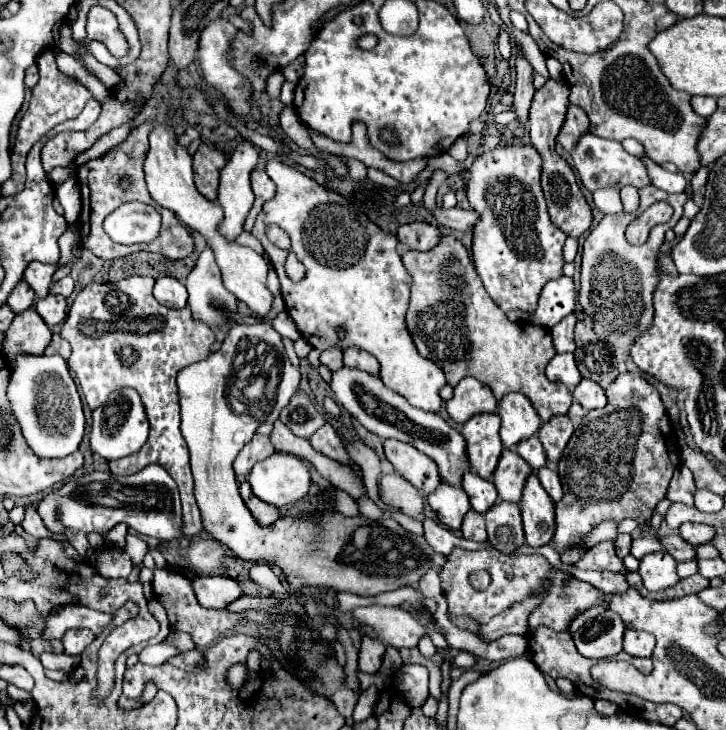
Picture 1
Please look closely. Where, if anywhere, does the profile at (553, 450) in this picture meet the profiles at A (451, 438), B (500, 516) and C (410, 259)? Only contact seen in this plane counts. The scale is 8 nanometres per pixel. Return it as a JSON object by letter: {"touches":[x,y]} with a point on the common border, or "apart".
{"A":"apart","B":"apart","C":{"touches":[553,415]}}

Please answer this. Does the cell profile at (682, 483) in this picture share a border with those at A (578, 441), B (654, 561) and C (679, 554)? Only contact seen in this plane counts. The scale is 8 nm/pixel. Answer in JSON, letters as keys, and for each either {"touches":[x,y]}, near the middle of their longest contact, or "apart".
{"A":{"touches":[671,479]},"B":"apart","C":"apart"}

